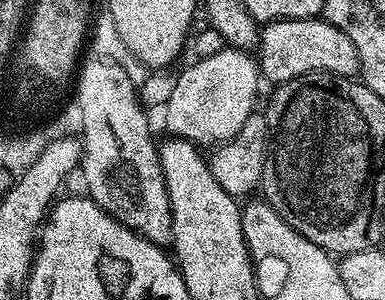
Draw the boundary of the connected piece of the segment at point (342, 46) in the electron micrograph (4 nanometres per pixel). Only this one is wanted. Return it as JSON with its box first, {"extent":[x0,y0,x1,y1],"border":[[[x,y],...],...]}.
{"extent":[256,16,359,83],"border":[[[321,16],[265,22],[260,29],[256,53],[260,58],[261,76],[273,83],[291,81],[309,73],[332,73],[336,77],[353,78],[359,72],[352,39]]]}

